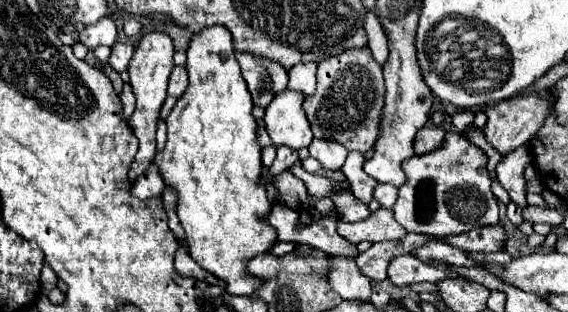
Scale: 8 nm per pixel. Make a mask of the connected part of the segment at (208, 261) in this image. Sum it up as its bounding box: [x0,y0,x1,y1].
[152,26,278,296]

